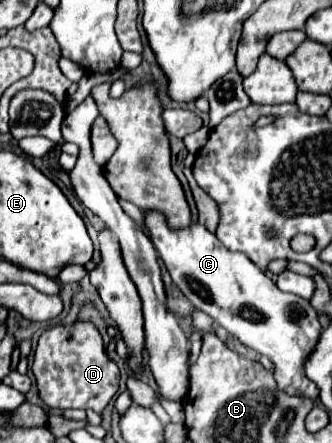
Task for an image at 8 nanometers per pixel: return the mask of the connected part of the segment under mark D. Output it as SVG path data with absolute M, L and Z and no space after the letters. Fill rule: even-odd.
M75 322L73 326L55 325L39 338L31 366L41 400L53 410L93 408L101 414L119 392L119 368L107 356L101 334L91 322Z

